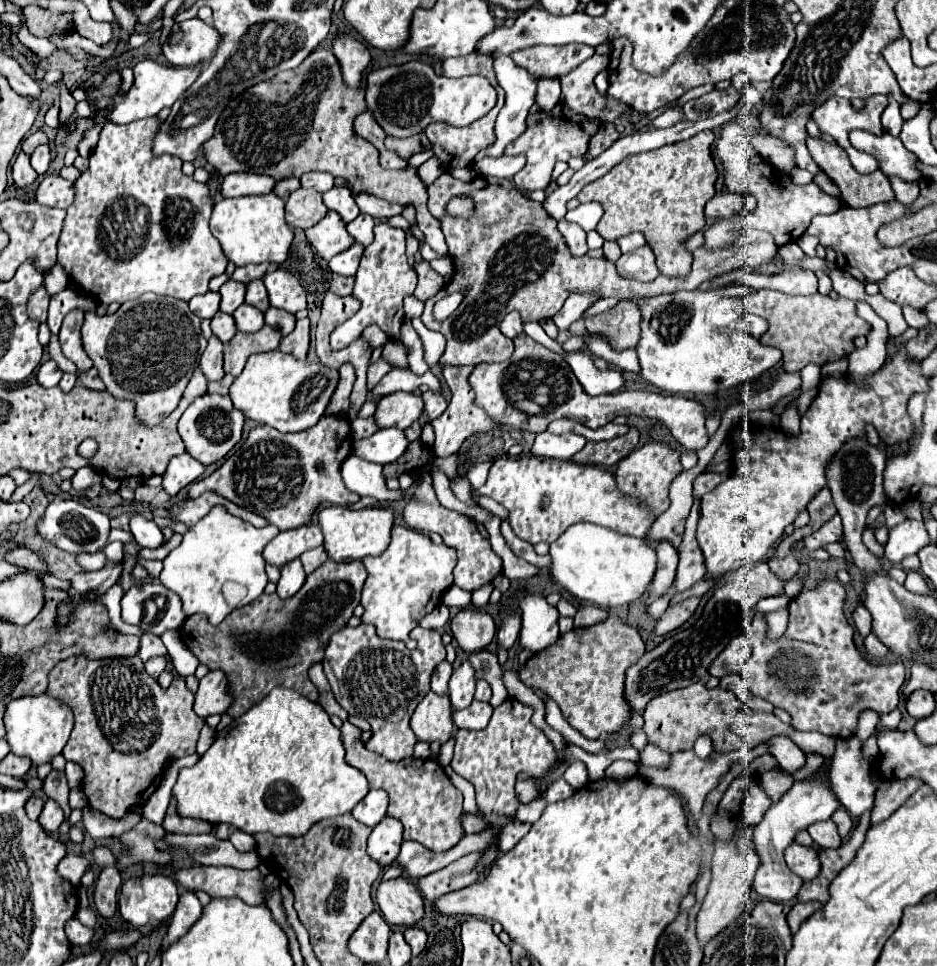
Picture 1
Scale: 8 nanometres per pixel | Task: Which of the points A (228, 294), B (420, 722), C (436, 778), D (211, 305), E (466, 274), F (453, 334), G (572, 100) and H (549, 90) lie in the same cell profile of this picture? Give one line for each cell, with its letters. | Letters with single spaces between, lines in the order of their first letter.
A
B
C
D
E F
G
H

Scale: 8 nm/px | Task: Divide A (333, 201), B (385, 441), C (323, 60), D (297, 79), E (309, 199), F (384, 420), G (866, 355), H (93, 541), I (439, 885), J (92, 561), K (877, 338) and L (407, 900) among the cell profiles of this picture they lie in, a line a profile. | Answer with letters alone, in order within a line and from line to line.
A
B
C D
E
F
G K
H
I
J
L

